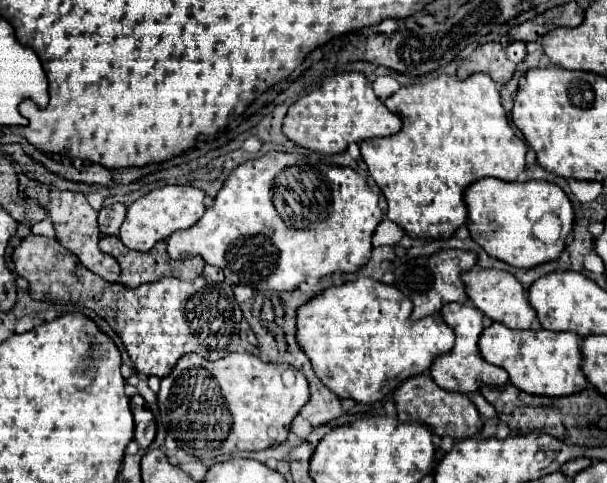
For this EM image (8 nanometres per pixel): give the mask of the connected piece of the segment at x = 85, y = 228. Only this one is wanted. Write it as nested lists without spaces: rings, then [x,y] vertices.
[[[49,186],[47,204],[43,208],[49,210],[49,214],[51,214],[57,240],[71,254],[75,254],[81,260],[81,264],[87,266],[87,270],[99,274],[107,282],[117,282],[119,280],[119,264],[117,264],[117,260],[113,256],[101,252],[101,248],[99,248],[101,232],[99,232],[99,226],[97,226],[97,212],[91,208],[91,204],[87,202],[85,194],[71,192],[71,190],[59,190],[55,186]]]

